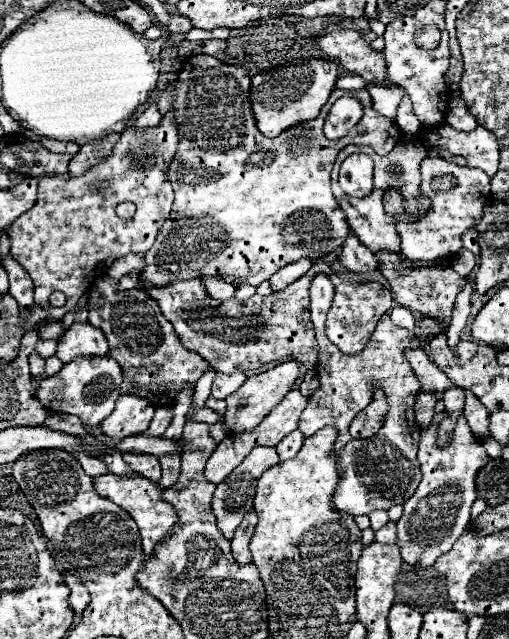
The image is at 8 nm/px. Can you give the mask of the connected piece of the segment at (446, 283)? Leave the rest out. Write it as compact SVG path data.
M380 253L376 255L378 263L380 263L380 271L382 275L388 279L390 289L394 291L394 299L398 305L410 309L410 311L420 311L422 317L434 319L438 323L438 327L442 329L440 333L446 333L450 321L452 321L452 309L454 309L454 301L456 295L464 289L466 279L460 277L452 267L440 269L440 267L432 267L432 269L408 269L406 275L398 273L398 265L402 263L400 257L392 255L392 253Z

